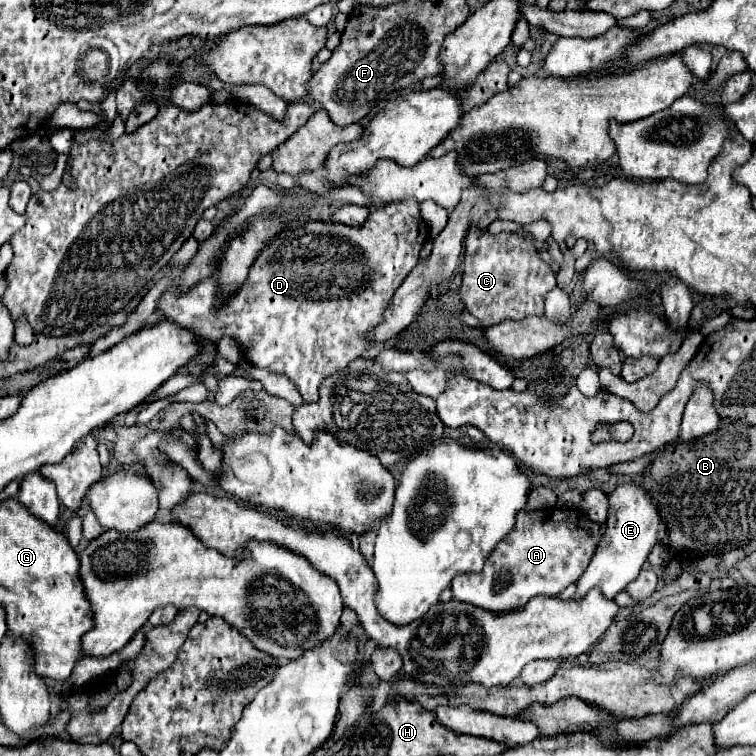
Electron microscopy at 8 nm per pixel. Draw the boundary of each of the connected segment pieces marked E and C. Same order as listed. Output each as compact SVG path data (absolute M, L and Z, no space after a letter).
M635 482L617 486L615 492L609 494L609 516L605 522L605 534L585 574L577 580L577 592L573 600L579 602L591 588L597 586L601 594L605 594L605 598L613 600L621 590L625 590L629 582L633 582L639 576L645 558L657 544L659 530L661 530L661 518L657 518L657 506L653 506L653 502L645 498L645 490L637 490Z
M471 230L465 240L465 270L461 278L461 288L459 288L459 298L465 306L467 312L471 312L479 320L479 328L485 330L501 320L523 320L527 316L543 316L545 314L545 296L551 292L557 282L555 282L555 272L551 270L549 264L545 264L539 258L537 248L527 236L515 234L515 232L501 232L501 234L485 234L483 230Z

